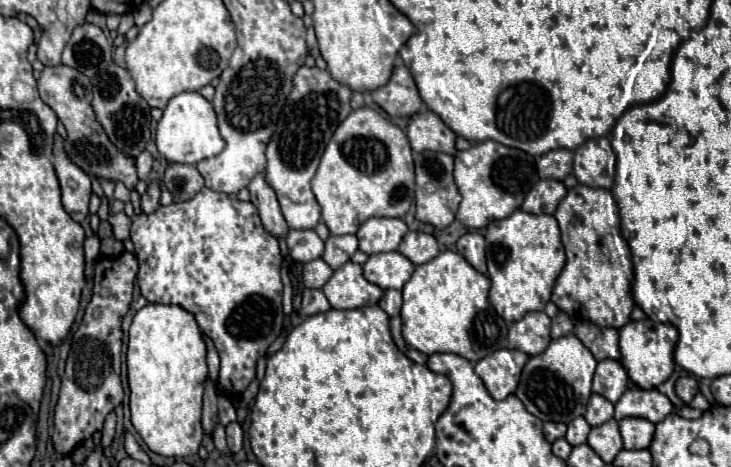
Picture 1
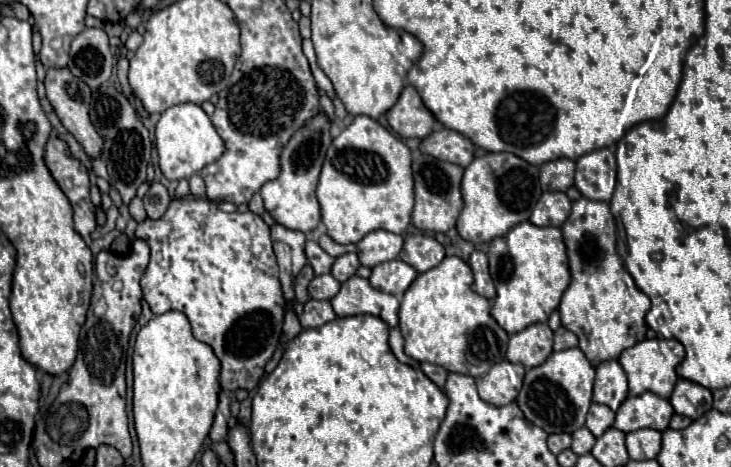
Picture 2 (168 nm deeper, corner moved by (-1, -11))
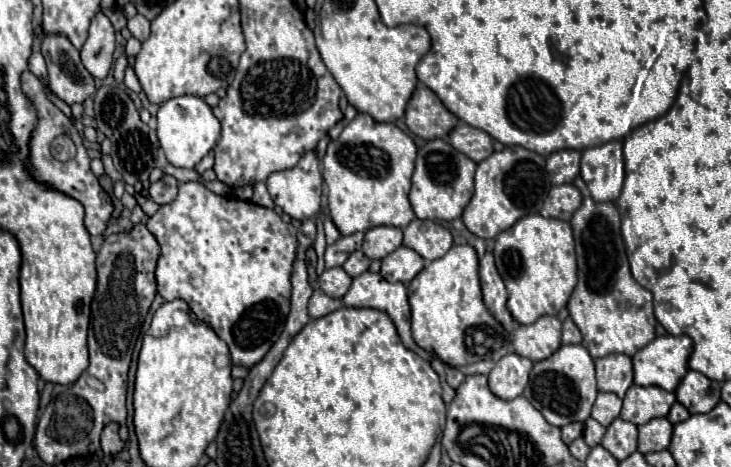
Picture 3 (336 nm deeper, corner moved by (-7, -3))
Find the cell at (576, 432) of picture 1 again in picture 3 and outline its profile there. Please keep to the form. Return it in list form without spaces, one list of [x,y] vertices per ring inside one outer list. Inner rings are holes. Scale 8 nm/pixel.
[[[589,418],[589,420],[585,422],[585,432],[583,432],[583,438],[585,438],[585,444],[587,444],[587,446],[591,446],[591,448],[593,448],[593,446],[601,444],[603,434],[605,434],[605,428],[603,428],[597,420]]]

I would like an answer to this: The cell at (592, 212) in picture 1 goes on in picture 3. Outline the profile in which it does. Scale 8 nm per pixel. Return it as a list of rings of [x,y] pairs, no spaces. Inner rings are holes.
[[[585,198],[571,220],[571,228],[577,250],[579,284],[575,286],[567,308],[583,334],[583,346],[593,358],[609,354],[633,356],[655,338],[657,320],[653,314],[651,292],[631,276],[621,238],[619,210],[613,202],[595,202],[593,198]]]

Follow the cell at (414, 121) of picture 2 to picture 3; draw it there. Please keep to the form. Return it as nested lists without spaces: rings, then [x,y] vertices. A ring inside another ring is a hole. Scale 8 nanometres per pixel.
[[[419,82],[413,98],[407,104],[405,124],[415,136],[423,140],[435,140],[447,138],[451,130],[459,124],[459,118],[443,106],[435,92],[431,92],[425,84]]]

